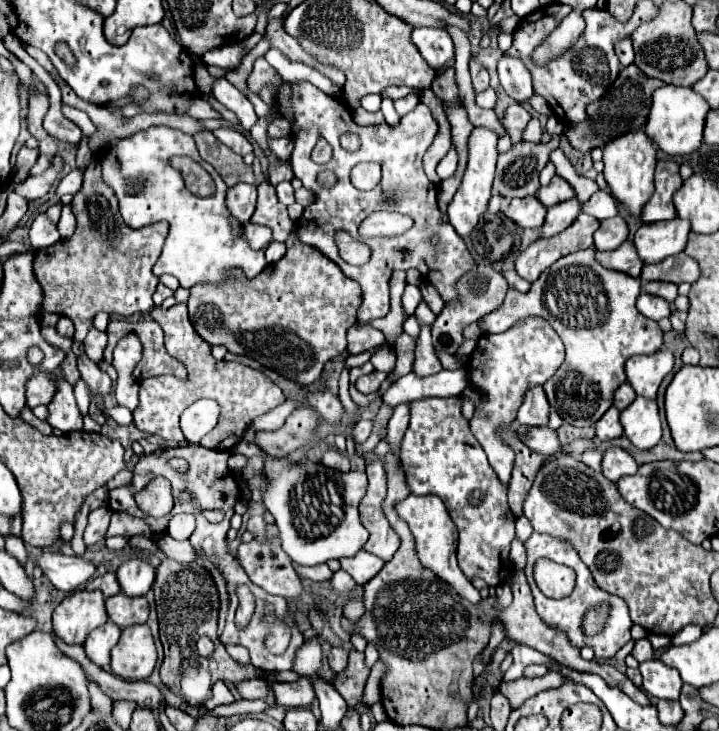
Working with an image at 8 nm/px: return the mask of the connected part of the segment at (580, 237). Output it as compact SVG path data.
M580 212L578 218L572 222L572 226L568 226L562 234L532 242L516 258L516 272L528 282L536 282L536 278L558 258L590 248L594 242L592 236L598 230L598 226L600 222L594 216Z

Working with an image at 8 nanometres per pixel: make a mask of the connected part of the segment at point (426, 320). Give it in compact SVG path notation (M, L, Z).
M424 300L418 304L418 308L416 308L416 312L414 312L414 314L416 314L416 318L420 320L420 324L432 324L432 322L434 322L434 318L436 318L436 316L434 316L434 312L428 308L428 304L426 304Z

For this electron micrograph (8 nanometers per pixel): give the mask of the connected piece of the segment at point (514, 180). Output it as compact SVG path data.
M552 138L548 144L518 142L512 146L512 150L500 154L492 186L494 194L504 198L536 194L540 188L538 174L548 164L550 152L556 148L556 140Z

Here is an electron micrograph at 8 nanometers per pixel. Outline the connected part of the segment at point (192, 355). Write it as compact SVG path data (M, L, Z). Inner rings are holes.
M176 304L174 310L162 310L160 306L156 306L150 312L150 316L162 326L164 346L170 356L174 356L176 360L180 360L186 366L188 378L178 380L174 376L162 375L140 382L139 404L138 408L134 410L134 424L138 430L182 444L182 430L178 424L180 414L198 398L214 398L222 408L222 416L220 416L218 426L206 438L202 438L202 446L212 448L212 450L230 450L234 444L238 444L242 440L244 428L254 418L274 410L276 406L280 406L286 400L282 390L266 374L262 374L250 366L244 366L240 362L214 360L210 354L210 344L202 342L202 338L198 338L196 330L190 326L186 304Z

